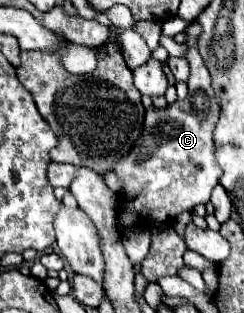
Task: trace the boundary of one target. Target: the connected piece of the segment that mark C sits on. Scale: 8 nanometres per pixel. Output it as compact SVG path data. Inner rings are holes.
M191 22L185 28L185 58L169 58L167 64L175 76L175 82L187 82L189 94L181 102L177 100L165 110L147 110L143 134L133 152L115 164L115 174L123 180L123 208L135 210L139 218L155 222L171 222L179 212L193 210L197 204L207 204L213 186L219 182L221 170L215 162L213 130L219 120L217 96L211 88L211 76L203 66L197 52L197 38L201 26ZM191 68L191 76L187 80Z

